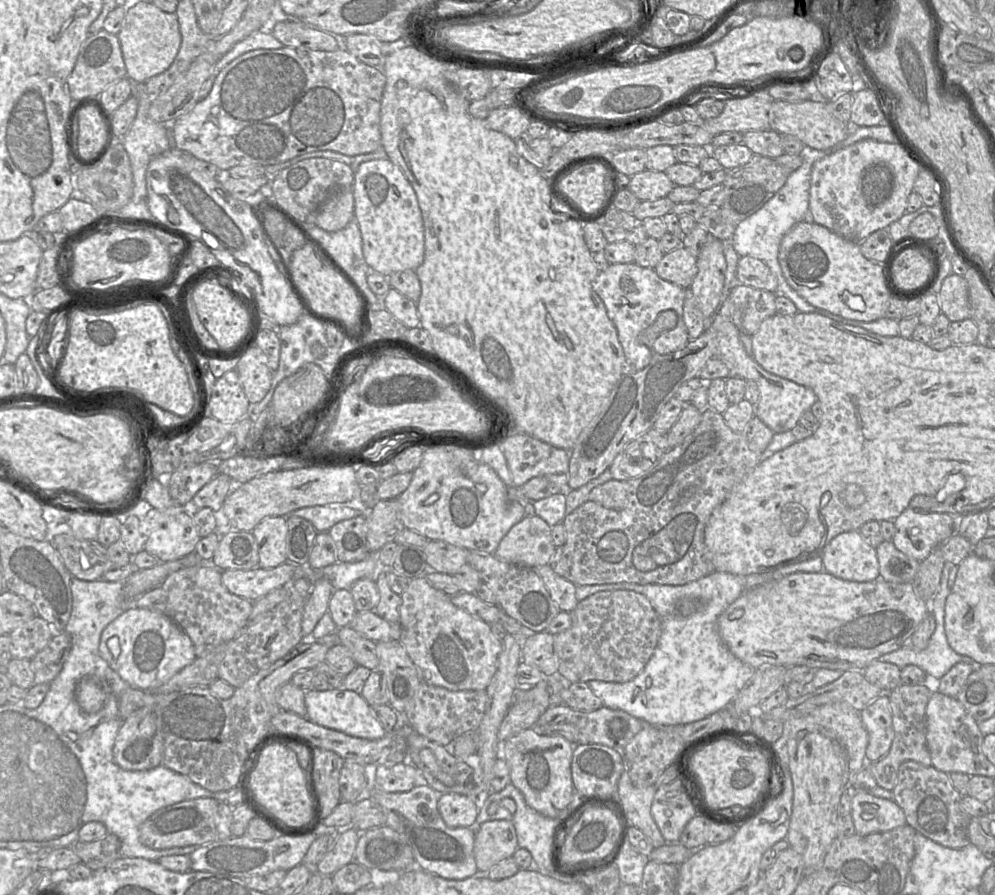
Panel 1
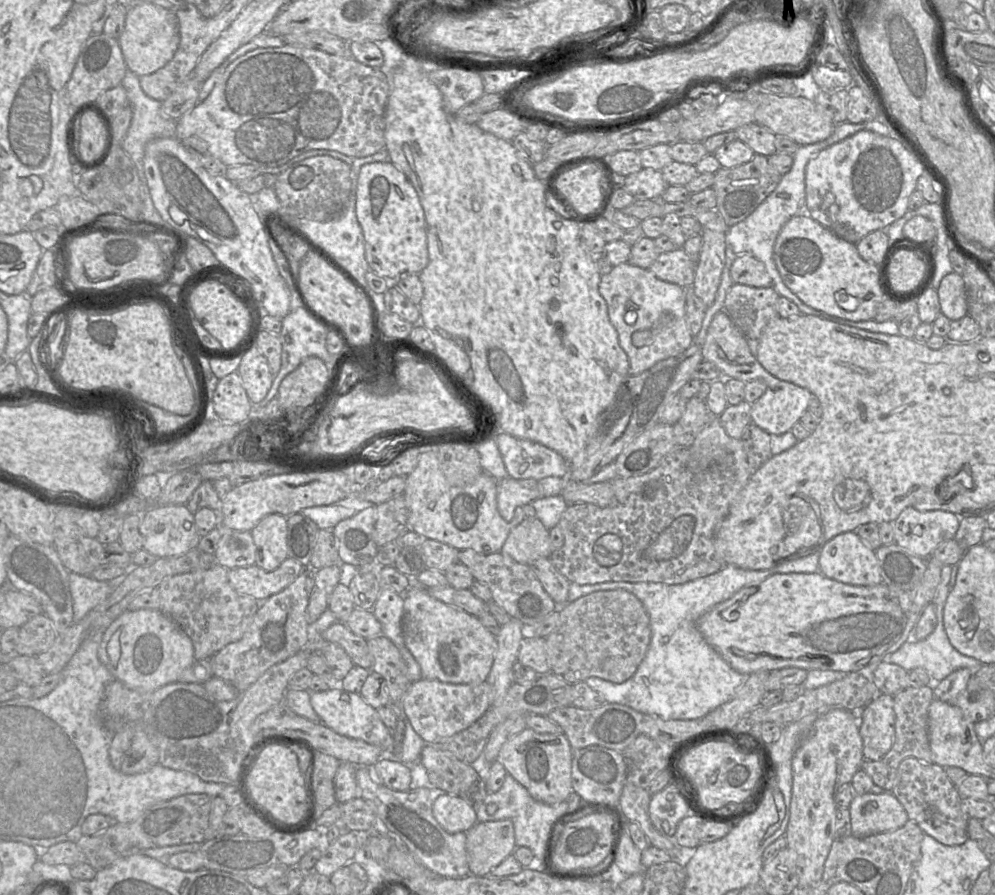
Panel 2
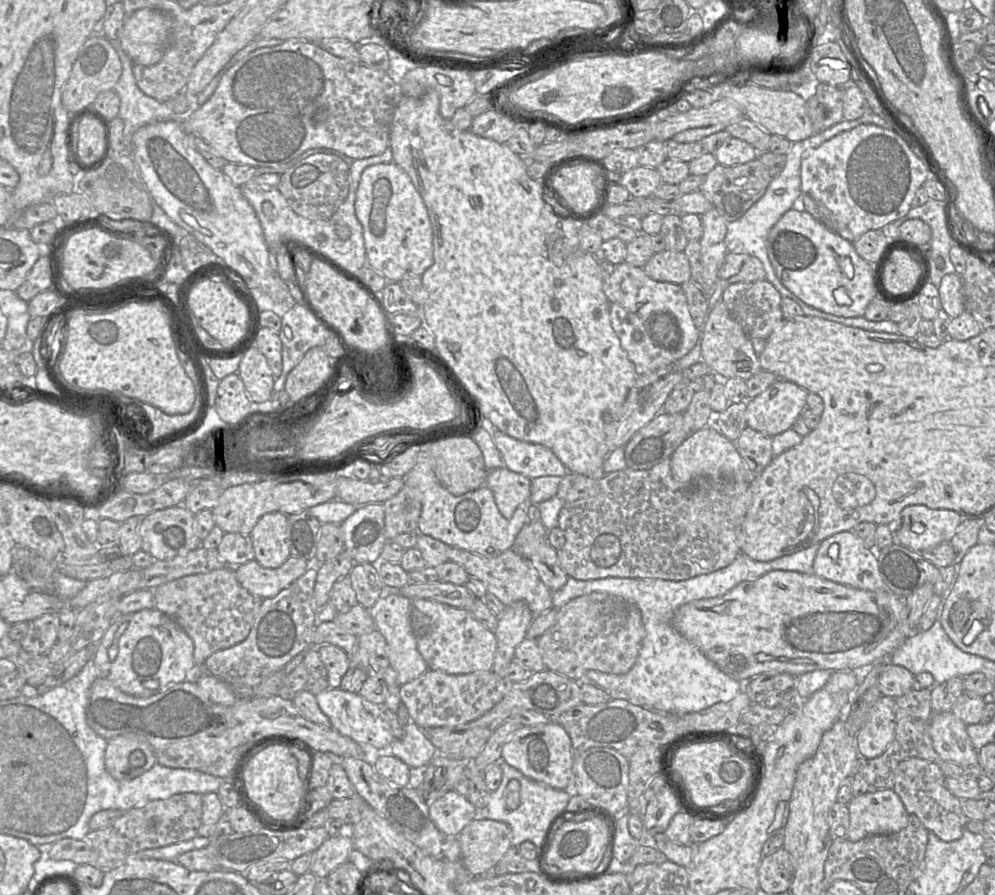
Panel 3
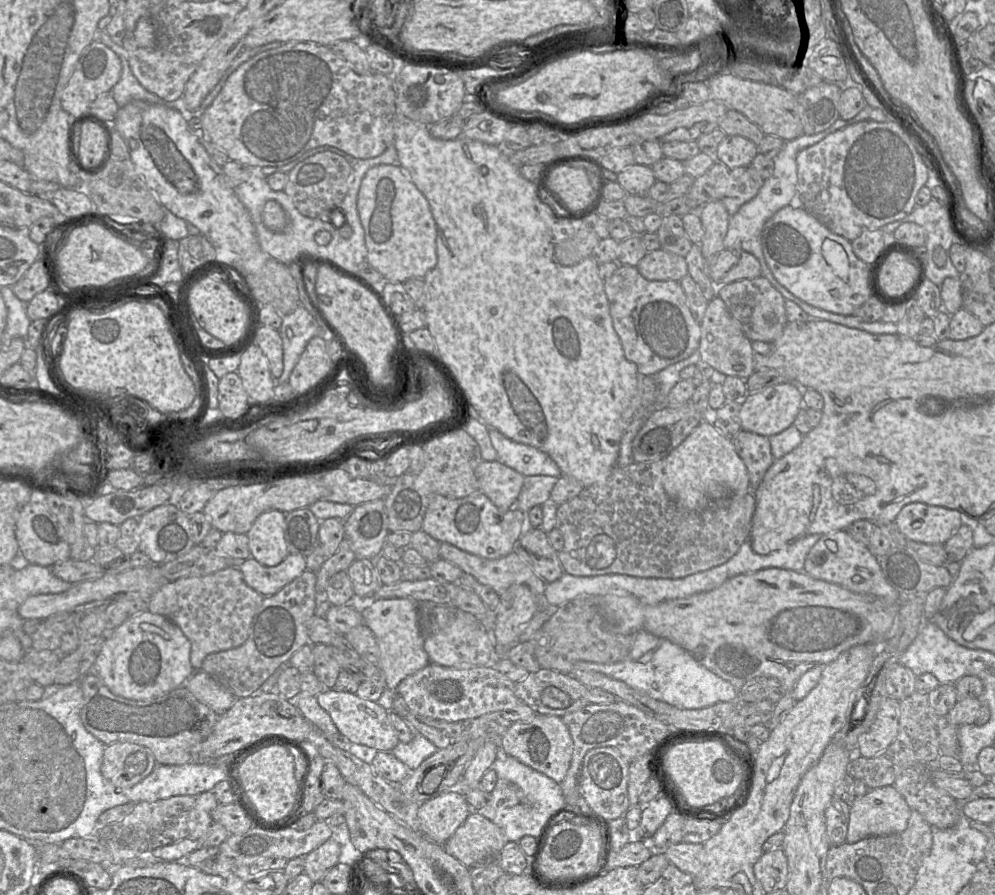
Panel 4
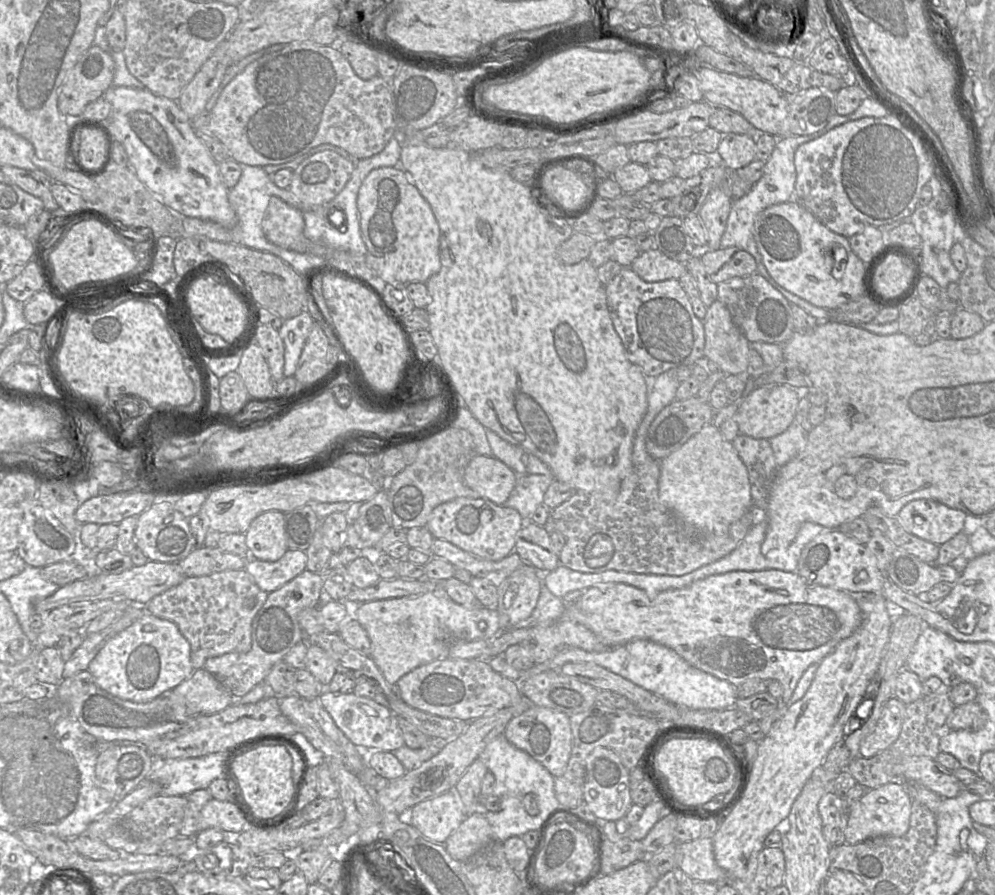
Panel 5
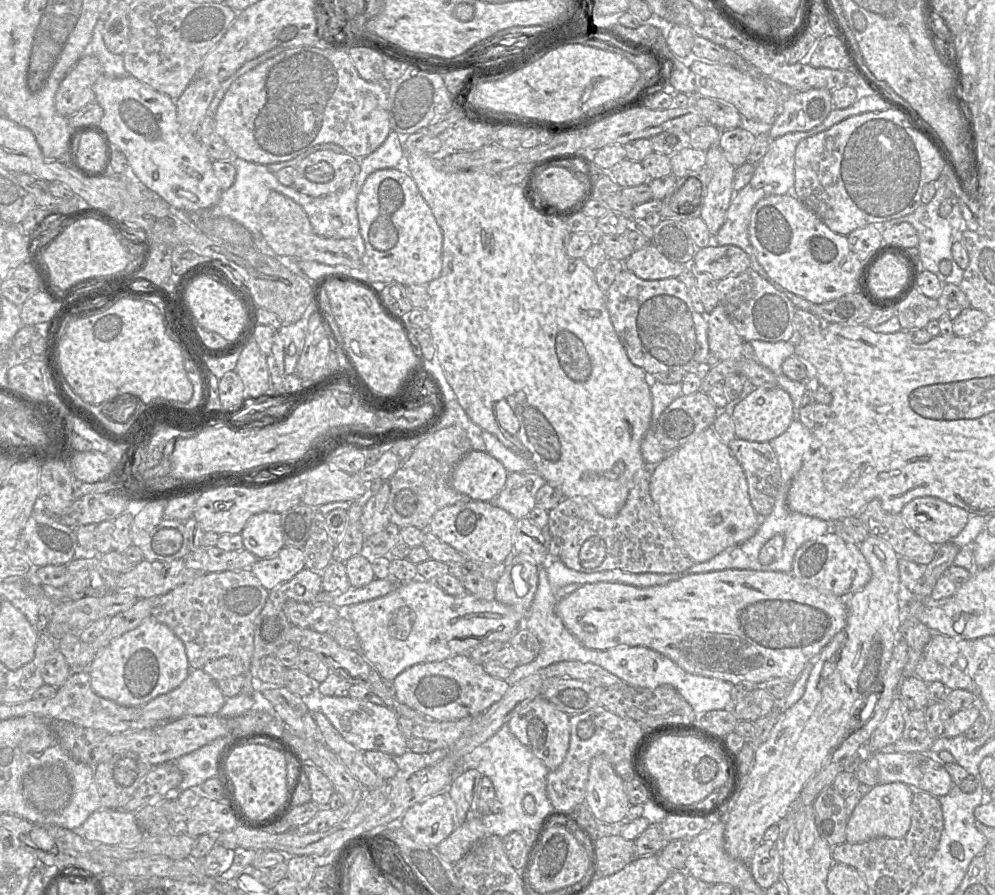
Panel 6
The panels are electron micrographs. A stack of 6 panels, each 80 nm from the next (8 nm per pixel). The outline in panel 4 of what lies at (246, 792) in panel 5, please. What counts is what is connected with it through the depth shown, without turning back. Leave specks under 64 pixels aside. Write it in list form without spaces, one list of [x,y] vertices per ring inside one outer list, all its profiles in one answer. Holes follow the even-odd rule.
[[[272,745],[248,755],[236,765],[236,772],[260,818],[277,820],[291,811],[297,796],[297,782],[294,774],[294,757],[285,747]]]

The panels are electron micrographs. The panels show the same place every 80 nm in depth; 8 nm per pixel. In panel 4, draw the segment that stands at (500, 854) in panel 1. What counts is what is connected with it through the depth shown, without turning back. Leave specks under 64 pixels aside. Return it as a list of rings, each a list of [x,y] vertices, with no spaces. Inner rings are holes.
[[[472,810],[443,846],[463,865],[472,868],[495,858],[507,842],[499,826]]]

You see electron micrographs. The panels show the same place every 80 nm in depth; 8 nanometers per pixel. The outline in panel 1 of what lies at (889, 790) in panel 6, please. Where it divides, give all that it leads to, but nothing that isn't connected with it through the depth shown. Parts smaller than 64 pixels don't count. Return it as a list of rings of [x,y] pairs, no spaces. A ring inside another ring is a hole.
[[[852,791],[851,816],[858,835],[883,833],[906,825],[905,814],[894,800],[876,797],[869,791]]]

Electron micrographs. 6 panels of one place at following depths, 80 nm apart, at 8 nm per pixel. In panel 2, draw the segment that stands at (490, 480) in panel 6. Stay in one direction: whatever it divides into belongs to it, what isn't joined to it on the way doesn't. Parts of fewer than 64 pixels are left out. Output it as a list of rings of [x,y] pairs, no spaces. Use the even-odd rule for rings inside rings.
[[[510,476],[498,479],[497,506],[506,521],[511,521],[518,506],[523,507],[539,497],[541,493],[536,479],[515,479]]]

